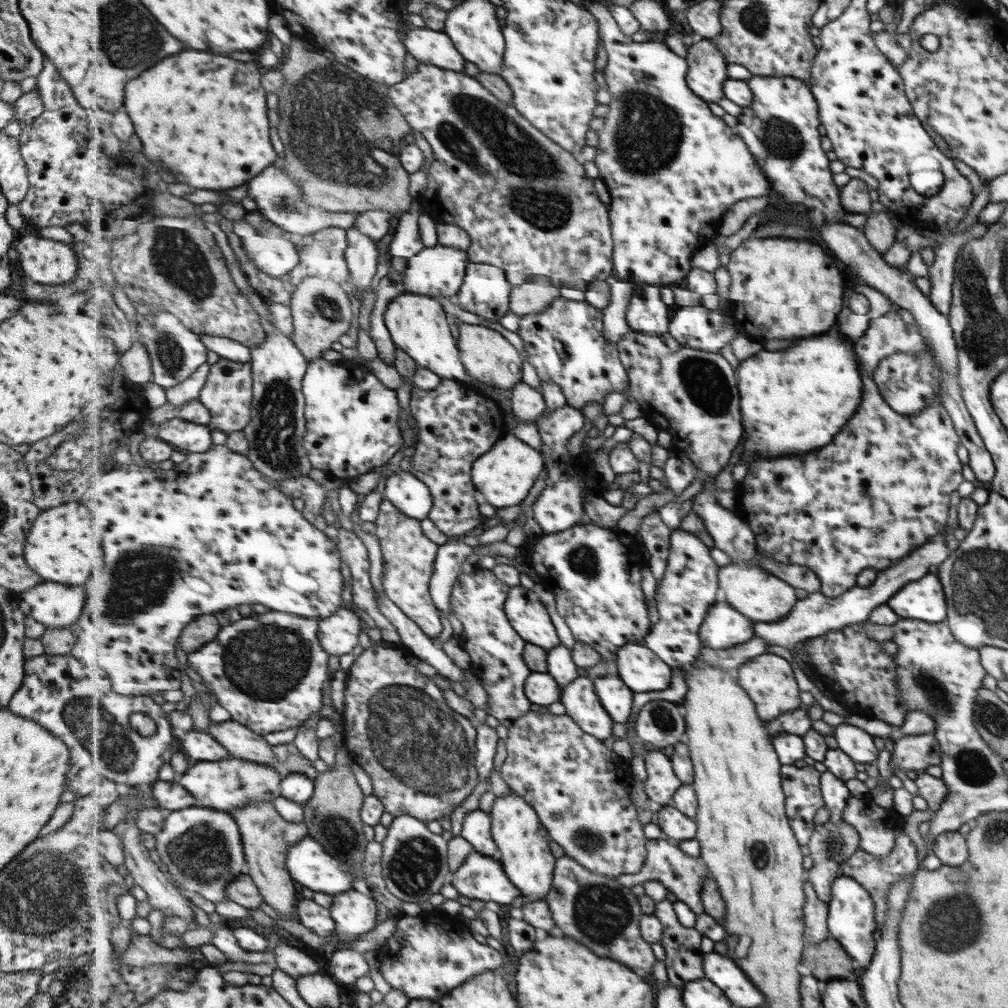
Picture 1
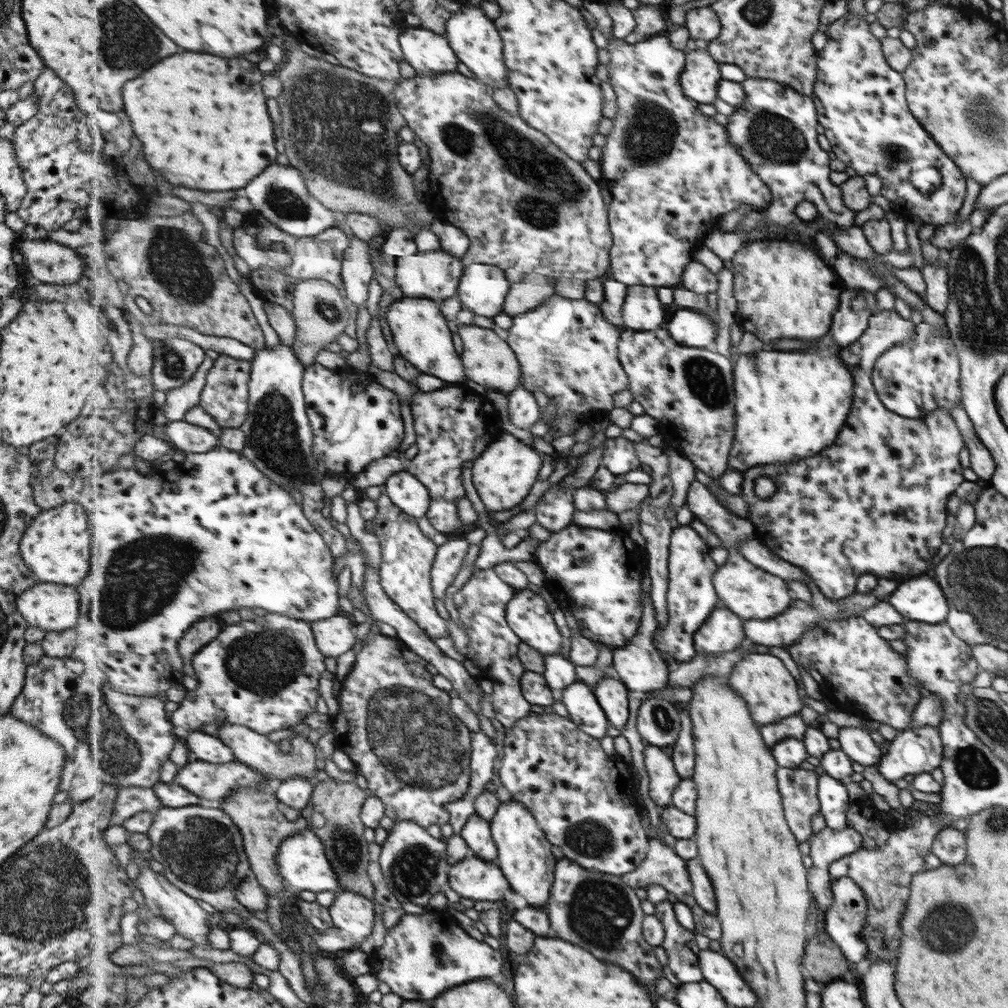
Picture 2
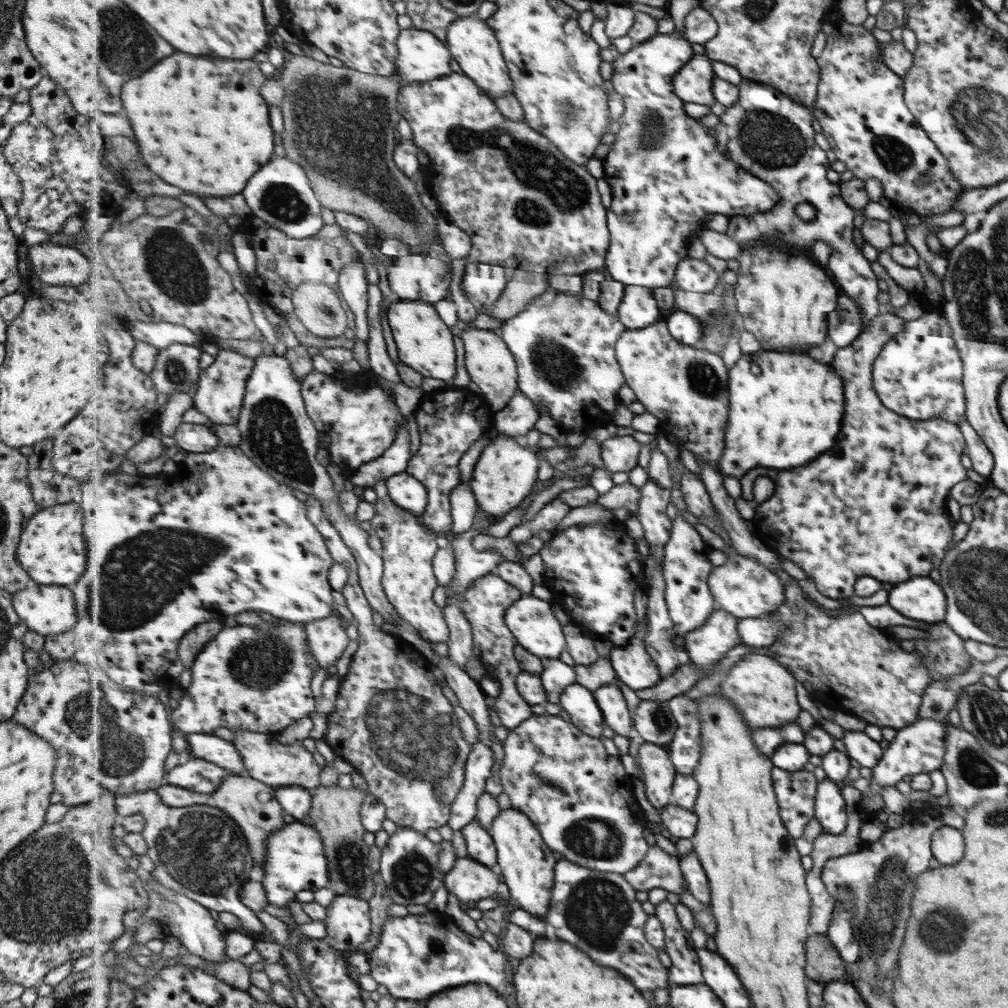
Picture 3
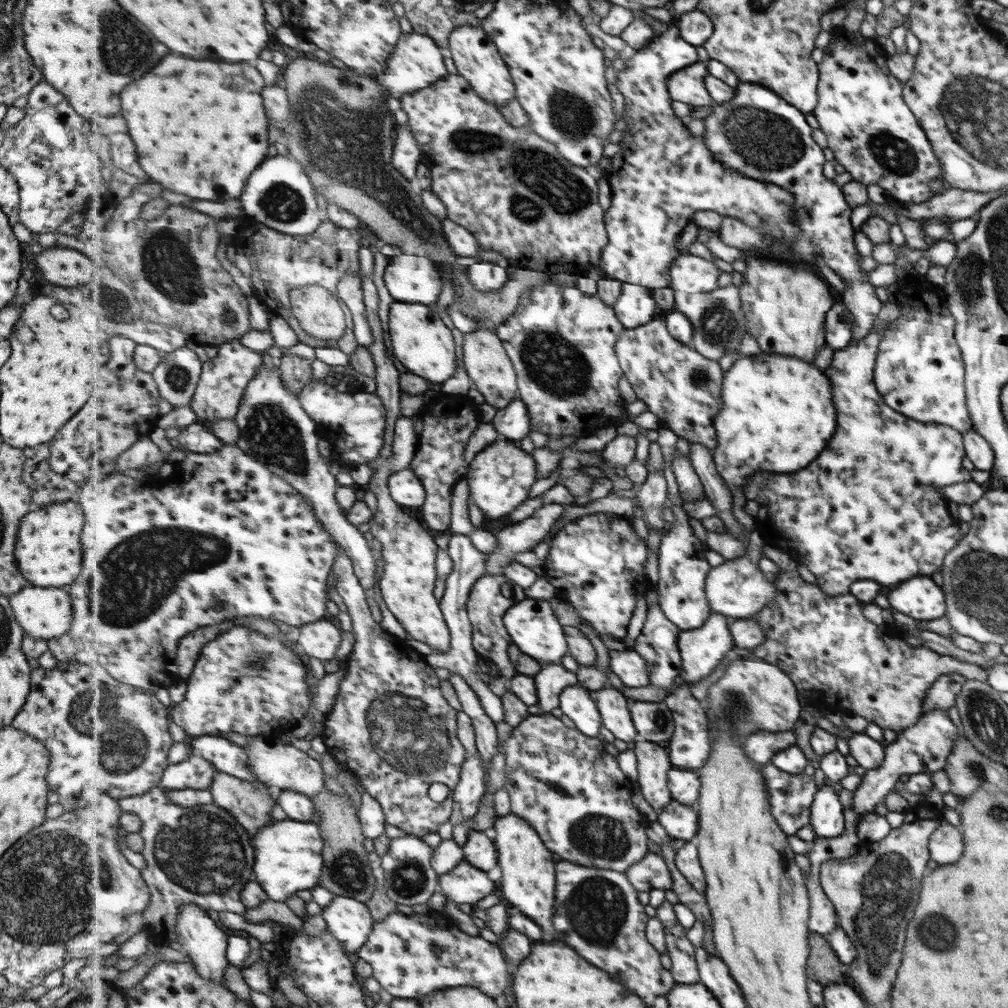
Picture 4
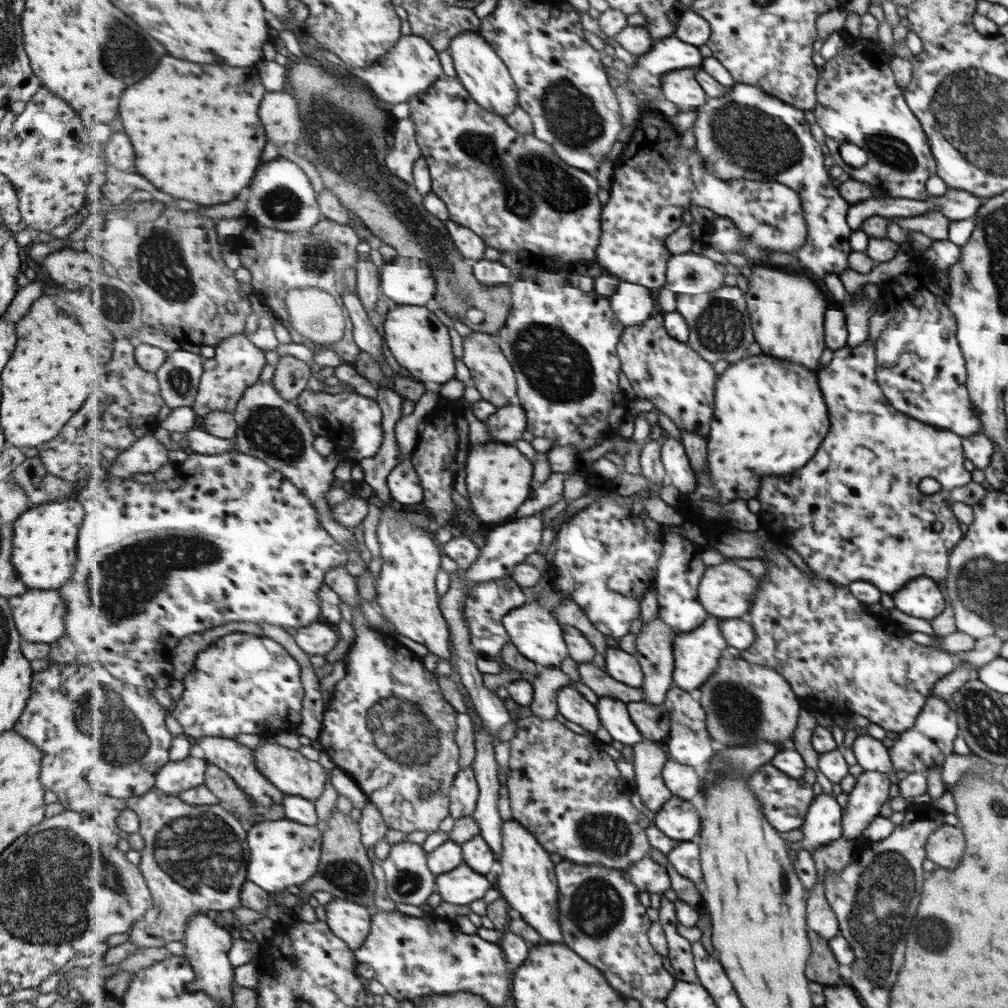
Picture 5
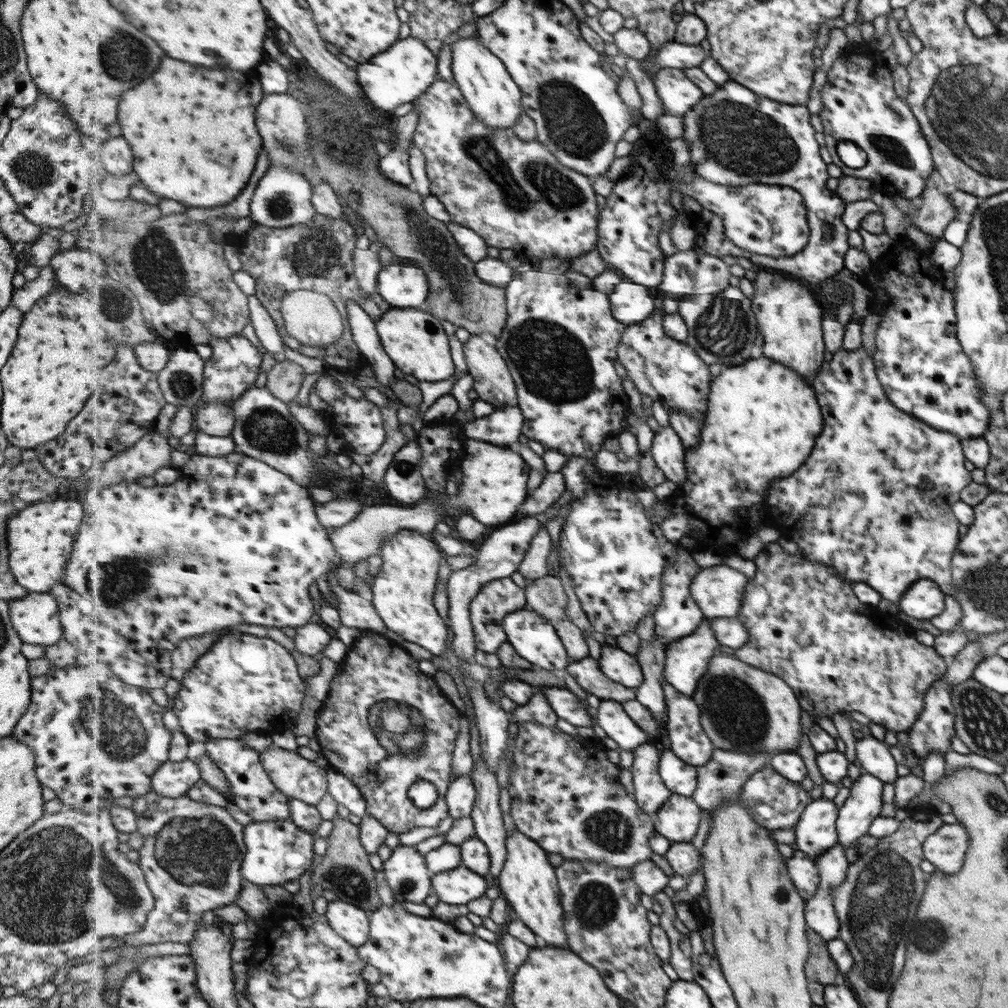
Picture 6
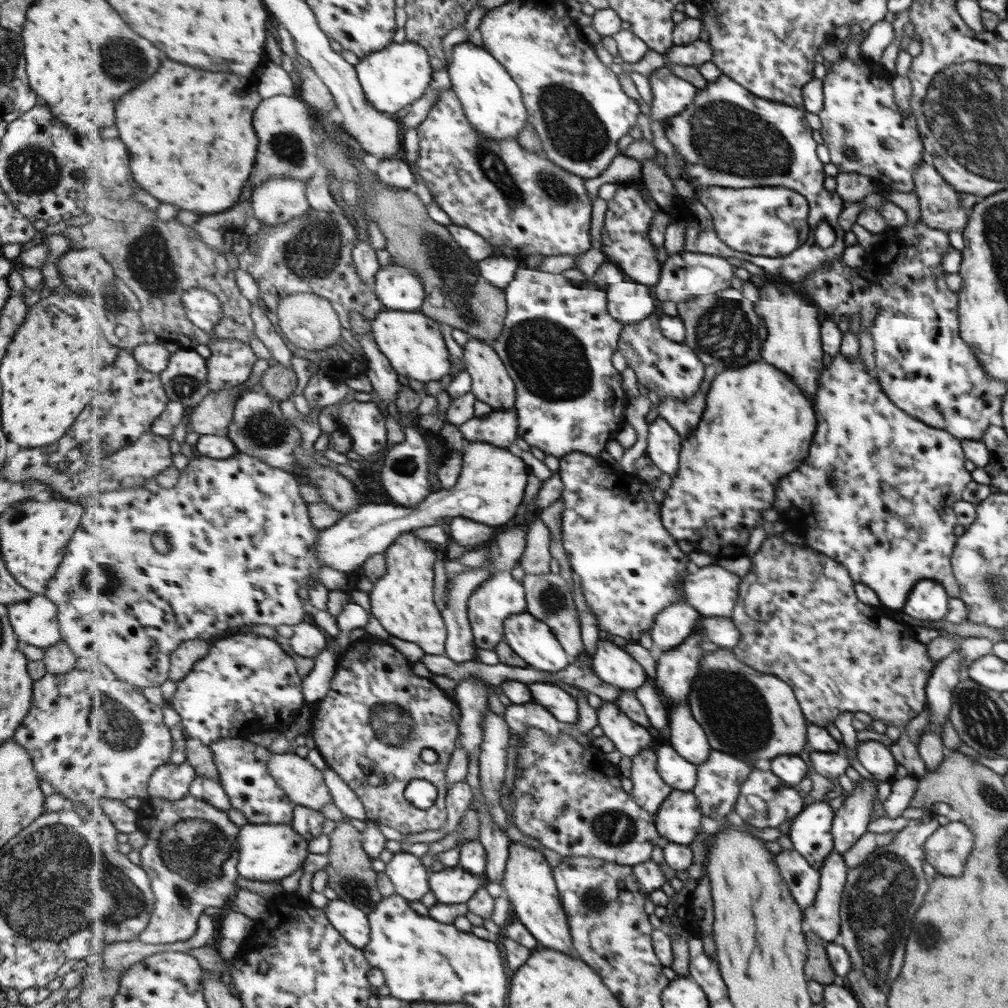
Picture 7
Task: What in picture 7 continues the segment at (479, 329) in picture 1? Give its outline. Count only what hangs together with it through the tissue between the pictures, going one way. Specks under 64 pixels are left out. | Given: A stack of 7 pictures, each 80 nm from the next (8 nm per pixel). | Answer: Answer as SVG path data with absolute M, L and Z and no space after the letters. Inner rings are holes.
M472 338L463 346L465 370L472 376L476 402L490 404L495 411L513 409L518 399L517 384L493 346Z

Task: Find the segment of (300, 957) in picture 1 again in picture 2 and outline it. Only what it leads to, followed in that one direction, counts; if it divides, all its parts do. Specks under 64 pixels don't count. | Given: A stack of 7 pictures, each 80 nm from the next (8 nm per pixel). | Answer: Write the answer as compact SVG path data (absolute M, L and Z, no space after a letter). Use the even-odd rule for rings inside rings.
M129 787L118 790L117 809L112 814L110 822L111 833L117 836L120 832L121 821L125 821L138 812L149 811L154 816L154 823L148 832L152 840L152 856L164 865L163 874L183 892L205 901L217 911L231 910L239 914L254 931L263 934L265 942L274 946L280 954L280 974L288 980L294 990L305 989L303 964L299 954L293 952L285 944L285 935L273 935L273 930L267 921L255 918L247 911L235 896L234 890L254 871L246 855L246 847L242 832L235 821L221 808L211 808L204 805L185 806L183 808L169 808L159 799L152 788Z

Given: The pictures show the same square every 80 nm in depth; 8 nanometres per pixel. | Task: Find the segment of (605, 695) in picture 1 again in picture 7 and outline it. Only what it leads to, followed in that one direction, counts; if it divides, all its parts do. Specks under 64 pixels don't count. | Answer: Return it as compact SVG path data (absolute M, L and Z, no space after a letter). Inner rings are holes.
M604 701L598 708L598 721L603 733L621 754L633 758L653 742L657 734L650 728L631 720L619 706Z

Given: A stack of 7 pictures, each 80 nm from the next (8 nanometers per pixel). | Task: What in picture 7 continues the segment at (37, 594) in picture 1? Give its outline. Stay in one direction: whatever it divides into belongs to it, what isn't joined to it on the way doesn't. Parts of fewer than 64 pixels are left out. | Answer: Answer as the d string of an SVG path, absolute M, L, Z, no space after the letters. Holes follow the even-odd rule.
M43 594L29 598L27 602L7 605L7 618L19 645L29 645L43 650L59 643L60 632L56 619L56 606Z

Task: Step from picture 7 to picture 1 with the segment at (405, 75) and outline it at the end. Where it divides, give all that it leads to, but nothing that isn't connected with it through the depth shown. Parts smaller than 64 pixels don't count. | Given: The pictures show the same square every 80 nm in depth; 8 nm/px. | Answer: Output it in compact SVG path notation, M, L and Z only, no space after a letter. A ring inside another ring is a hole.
M414 27L403 42L417 62L457 72L465 70L466 58L446 31Z

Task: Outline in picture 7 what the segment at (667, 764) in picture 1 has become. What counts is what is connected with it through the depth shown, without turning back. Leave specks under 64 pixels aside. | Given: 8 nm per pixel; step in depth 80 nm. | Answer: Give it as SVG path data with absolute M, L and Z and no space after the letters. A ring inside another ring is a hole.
M647 748L631 760L630 776L634 784L635 800L655 816L673 791L673 788L667 785L659 774L658 752Z

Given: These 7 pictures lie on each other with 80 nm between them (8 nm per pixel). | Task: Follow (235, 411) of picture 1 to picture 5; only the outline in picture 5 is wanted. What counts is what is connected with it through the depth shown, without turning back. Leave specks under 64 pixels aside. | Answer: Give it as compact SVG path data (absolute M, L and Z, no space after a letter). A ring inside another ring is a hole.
M244 333L226 338L215 347L215 358L205 360L206 370L203 373L200 389L193 406L200 419L215 410L234 412L239 401L246 394L247 388L259 381L259 376L267 364L265 351L255 346L254 341Z

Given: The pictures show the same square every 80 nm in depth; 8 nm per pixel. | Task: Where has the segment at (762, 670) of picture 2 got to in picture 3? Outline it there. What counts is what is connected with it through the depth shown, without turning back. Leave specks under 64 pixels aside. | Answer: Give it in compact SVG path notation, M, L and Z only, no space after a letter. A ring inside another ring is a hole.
M751 654L741 658L730 668L720 684L719 691L732 700L735 710L745 716L745 721L752 730L780 727L795 721L799 715L793 678L773 657Z

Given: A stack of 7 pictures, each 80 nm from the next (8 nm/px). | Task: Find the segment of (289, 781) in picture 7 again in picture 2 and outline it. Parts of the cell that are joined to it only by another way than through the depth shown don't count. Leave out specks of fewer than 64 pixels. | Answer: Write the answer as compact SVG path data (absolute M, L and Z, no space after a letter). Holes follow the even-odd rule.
M224 724L219 727L218 737L227 746L233 749L237 760L243 764L258 770L263 773L270 781L274 783L287 782L293 780L295 777L305 777L305 780L315 783L315 762L317 762L317 752L315 752L315 743L309 742L307 732L297 735L291 740L292 748L287 754L279 751L278 747L260 732L255 732L253 729L243 726L241 724Z

